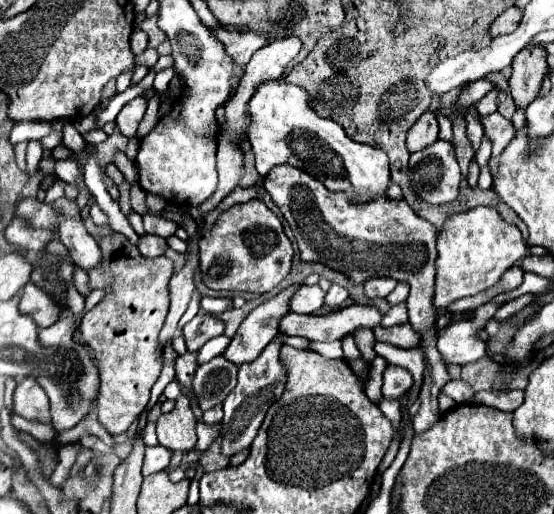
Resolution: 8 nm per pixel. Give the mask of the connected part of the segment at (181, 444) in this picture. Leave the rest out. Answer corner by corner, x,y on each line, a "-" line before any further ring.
180,393
176,407
160,415
158,419
158,441
166,449
174,451
190,451
196,447
196,417
190,409
190,399
188,395

